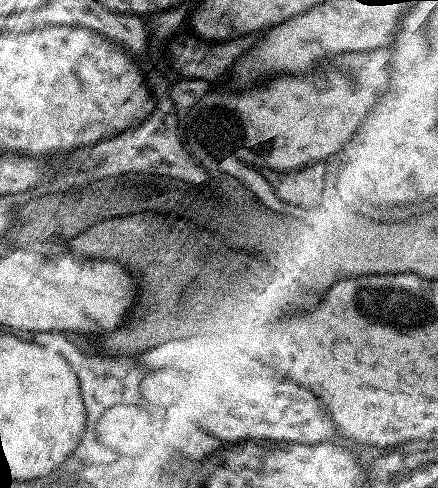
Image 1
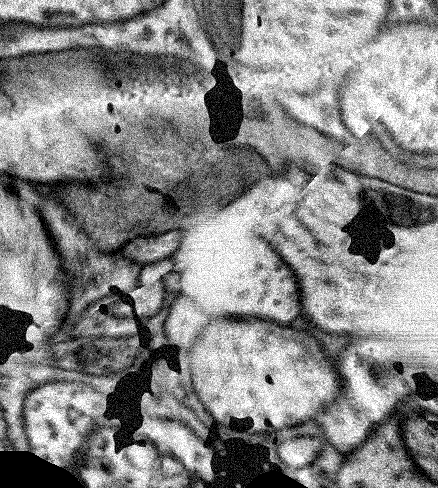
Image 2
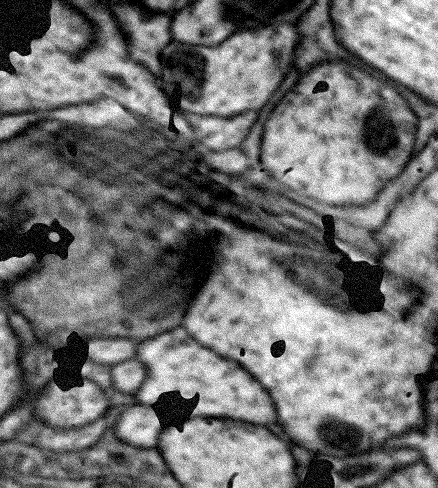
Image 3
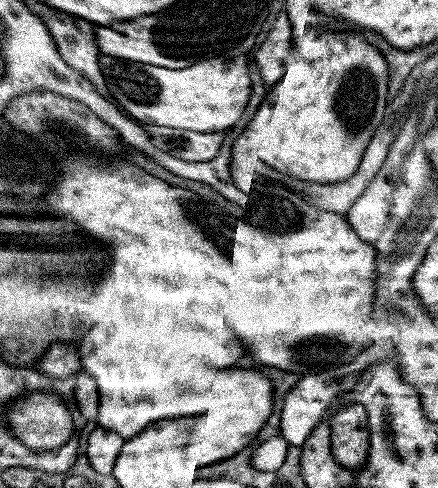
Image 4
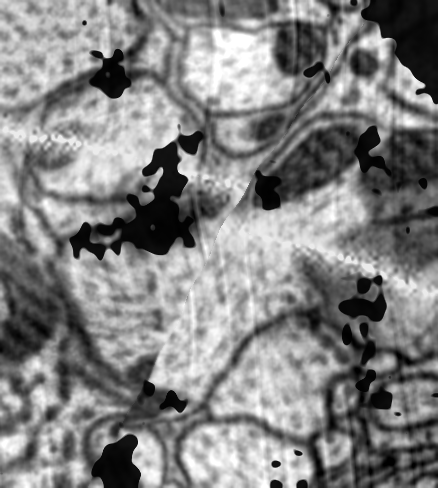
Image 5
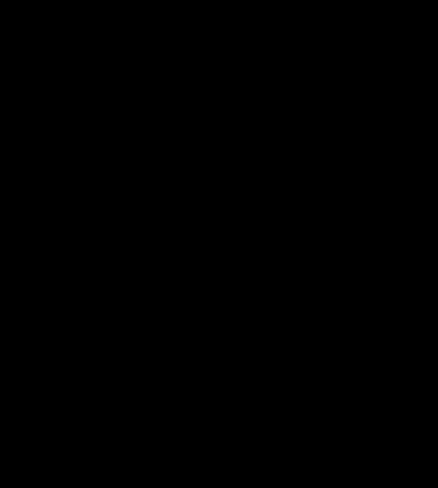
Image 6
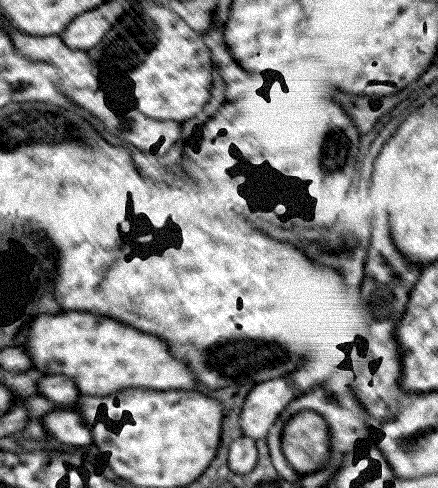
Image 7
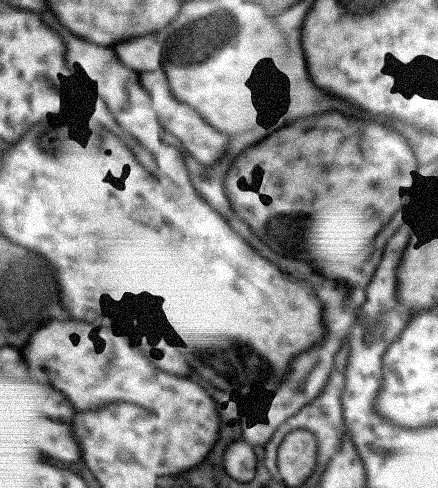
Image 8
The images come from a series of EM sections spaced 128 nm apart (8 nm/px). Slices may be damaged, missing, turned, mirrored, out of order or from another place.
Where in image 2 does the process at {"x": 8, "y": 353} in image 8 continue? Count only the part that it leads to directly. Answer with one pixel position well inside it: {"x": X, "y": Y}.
{"x": 148, "y": 250}

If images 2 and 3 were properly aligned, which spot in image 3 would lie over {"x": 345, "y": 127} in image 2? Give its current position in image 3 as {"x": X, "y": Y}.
{"x": 278, "y": 157}

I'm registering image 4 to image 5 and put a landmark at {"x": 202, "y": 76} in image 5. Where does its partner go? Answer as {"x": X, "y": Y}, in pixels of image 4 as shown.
{"x": 222, "y": 105}

